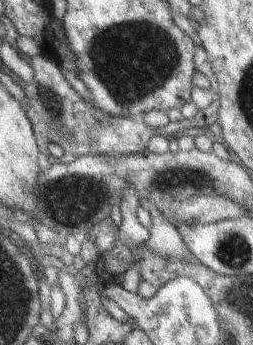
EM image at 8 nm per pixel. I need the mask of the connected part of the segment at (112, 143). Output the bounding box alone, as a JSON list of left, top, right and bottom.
[19,47,218,165]

